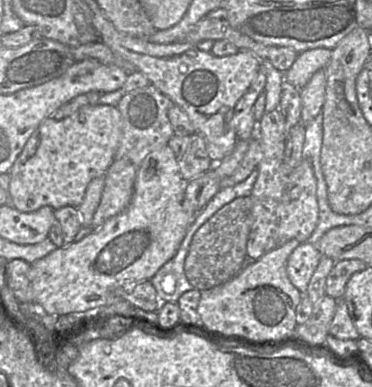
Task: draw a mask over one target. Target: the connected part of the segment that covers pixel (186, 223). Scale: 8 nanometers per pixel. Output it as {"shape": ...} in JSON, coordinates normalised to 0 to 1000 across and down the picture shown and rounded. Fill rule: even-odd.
{"shape":[[[452,372],[403,393],[371,434],[358,506],[333,545],[212,625],[153,641],[81,682],[89,783],[132,814],[231,806],[282,791],[333,736],[401,726],[470,661],[505,589],[540,548],[492,537],[497,470]],[[409,413],[419,424],[403,447]]]}

